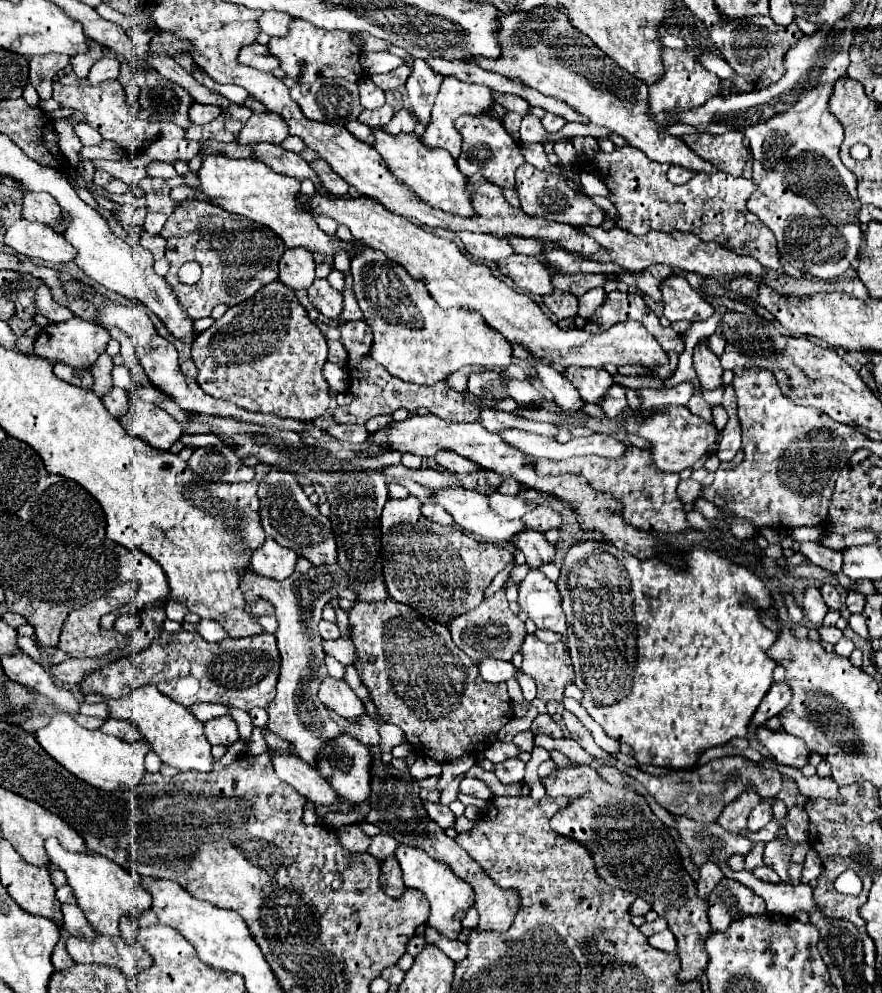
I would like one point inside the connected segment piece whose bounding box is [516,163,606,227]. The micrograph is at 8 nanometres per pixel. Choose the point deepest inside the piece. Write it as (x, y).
(541, 194)

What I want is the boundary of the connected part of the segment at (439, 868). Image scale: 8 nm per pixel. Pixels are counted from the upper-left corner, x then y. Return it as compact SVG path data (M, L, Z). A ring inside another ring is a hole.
M398 845L396 857L398 857L398 863L402 867L406 887L420 889L430 903L428 925L432 925L440 935L444 935L448 939L456 939L462 931L462 923L454 917L456 917L458 911L470 911L470 907L474 907L474 889L466 881L454 877L454 873L450 871L448 865L442 865L442 861L434 861L422 849L408 847L408 845Z

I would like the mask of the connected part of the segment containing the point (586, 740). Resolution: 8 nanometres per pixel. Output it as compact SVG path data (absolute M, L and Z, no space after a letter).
M564 711L564 723L566 723L566 727L568 727L568 731L570 731L570 737L574 739L574 741L578 741L582 747L584 747L584 751L586 753L590 753L594 759L600 759L600 761L606 761L606 763L618 763L618 759L614 759L610 753L606 753L604 749L600 749L598 745L596 745L596 741L592 739L592 735L590 735L590 731L580 723L580 719L576 717L576 715L572 715L570 711Z

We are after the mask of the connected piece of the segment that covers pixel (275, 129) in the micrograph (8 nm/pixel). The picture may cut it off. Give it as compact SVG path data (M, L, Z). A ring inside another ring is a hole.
M252 113L252 117L246 121L244 129L238 135L238 143L256 143L256 141L268 141L274 145L280 145L288 137L286 121L278 117L278 113Z

